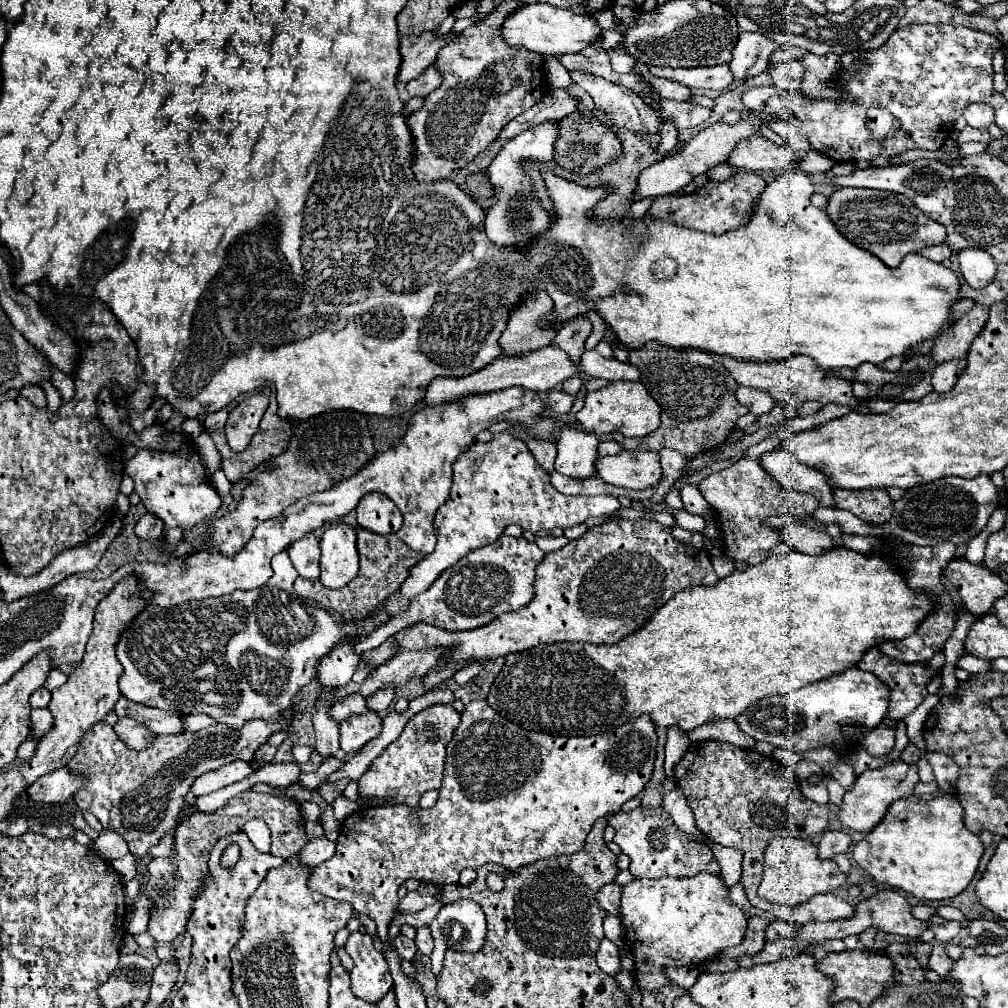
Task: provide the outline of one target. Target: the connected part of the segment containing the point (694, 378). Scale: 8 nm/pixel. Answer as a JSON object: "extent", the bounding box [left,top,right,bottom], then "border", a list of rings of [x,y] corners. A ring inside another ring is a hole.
{"extent":[611,343,747,457],"border":[[[647,343],[641,349],[629,351],[629,363],[639,367],[639,381],[645,385],[651,397],[661,403],[663,409],[661,427],[655,433],[639,439],[629,439],[621,433],[611,435],[629,451],[659,451],[663,447],[669,447],[683,453],[685,457],[697,457],[725,443],[729,439],[729,433],[733,433],[737,419],[747,413],[745,407],[737,403],[735,391],[739,385],[735,383],[731,373],[705,351],[679,351],[661,347],[657,343]]]}

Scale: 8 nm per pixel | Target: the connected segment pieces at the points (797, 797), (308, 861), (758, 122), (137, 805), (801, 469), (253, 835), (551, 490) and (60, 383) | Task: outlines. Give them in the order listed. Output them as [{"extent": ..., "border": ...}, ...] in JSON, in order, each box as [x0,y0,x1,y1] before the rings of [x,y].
[{"extent":[675,741,853,927],"border":[[[697,741],[675,767],[675,781],[689,799],[687,803],[695,813],[697,829],[711,843],[733,847],[743,853],[743,877],[739,883],[753,907],[791,921],[797,927],[811,921],[837,921],[853,915],[853,907],[833,893],[817,895],[797,907],[785,907],[771,905],[755,891],[757,875],[761,875],[761,853],[769,839],[787,835],[811,837],[825,831],[829,821],[829,807],[803,797],[791,767],[757,751],[739,749],[723,741]]]},{"extent":[299,837,335,867],"border":[[[319,837],[319,839],[311,839],[299,853],[299,859],[303,865],[307,867],[317,867],[323,861],[331,859],[335,855],[335,843],[329,841],[327,837]]]},{"extent":[637,111,777,197],"border":[[[743,111],[739,123],[735,123],[735,125],[727,125],[723,121],[709,125],[707,129],[697,133],[681,151],[677,151],[677,153],[665,157],[661,163],[655,163],[649,169],[645,169],[639,177],[637,195],[639,197],[659,197],[659,195],[677,193],[681,187],[689,185],[693,181],[693,177],[705,175],[709,171],[709,167],[715,167],[717,163],[725,163],[729,151],[733,151],[737,141],[747,139],[751,135],[759,135],[761,127],[765,127],[767,123],[771,123],[775,119],[777,119],[775,115],[769,115],[763,111]]]},{"extent":[67,707,303,857],"border":[[[291,707],[283,711],[279,721],[251,719],[241,729],[217,723],[197,733],[157,735],[145,751],[129,749],[109,723],[99,721],[97,727],[85,733],[77,755],[67,765],[71,771],[79,771],[87,777],[85,787],[73,795],[73,801],[81,811],[93,813],[103,829],[119,833],[135,857],[145,857],[149,847],[157,845],[161,837],[175,827],[185,795],[199,775],[237,759],[253,761],[255,751],[265,745],[273,733],[289,727],[293,717],[301,711],[303,709]]]},{"extent":[759,447,833,507],"border":[[[781,447],[775,451],[763,453],[759,457],[759,463],[773,479],[777,479],[787,489],[811,493],[825,507],[833,507],[833,491],[827,485],[825,475],[817,469],[801,465],[789,449]]]},{"extent":[242,819,270,853],"border":[[[252,819],[246,822],[242,830],[248,835],[256,849],[262,853],[270,851],[270,829],[263,820]]]},{"extent":[385,433,617,615],"border":[[[499,433],[495,435],[495,439],[491,443],[473,443],[455,463],[453,463],[453,485],[451,485],[451,493],[449,499],[445,501],[445,505],[439,507],[437,515],[435,515],[435,535],[437,535],[437,545],[435,551],[431,555],[425,555],[413,569],[409,579],[401,585],[401,591],[393,597],[389,597],[385,601],[385,611],[389,611],[389,615],[397,615],[401,611],[405,611],[411,603],[411,599],[419,593],[423,593],[447,567],[451,567],[453,563],[457,563],[467,551],[471,549],[479,549],[483,545],[493,543],[495,539],[501,537],[503,529],[511,523],[523,527],[525,531],[537,533],[539,529],[551,531],[555,527],[567,529],[573,527],[577,523],[585,523],[585,519],[589,517],[601,517],[605,513],[613,513],[617,499],[611,495],[603,495],[603,497],[567,497],[561,495],[549,481],[549,473],[535,461],[535,457],[531,455],[531,451],[527,449],[527,445],[521,439],[515,439],[511,433]]]},{"extent":[51,367,73,401],"border":[[[51,367],[51,369],[55,371],[53,375],[57,375],[57,377],[53,377],[53,379],[55,379],[55,381],[53,381],[53,385],[55,385],[55,389],[59,389],[59,393],[61,393],[63,401],[73,399],[73,379],[69,379],[67,375],[59,373],[55,367]]]}]

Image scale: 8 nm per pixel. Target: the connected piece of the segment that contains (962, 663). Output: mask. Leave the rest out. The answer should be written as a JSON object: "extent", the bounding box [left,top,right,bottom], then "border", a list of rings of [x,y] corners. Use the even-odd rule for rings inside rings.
{"extent":[957,655,991,673],"border":[[[963,655],[957,663],[959,669],[965,669],[969,673],[985,673],[985,671],[991,671],[991,663],[985,661],[985,659],[973,659],[971,655]]]}

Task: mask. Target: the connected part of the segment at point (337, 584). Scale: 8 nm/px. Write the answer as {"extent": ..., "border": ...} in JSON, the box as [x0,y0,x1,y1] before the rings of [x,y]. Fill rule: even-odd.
{"extent":[319,525,359,589],"border":[[[331,525],[321,537],[321,575],[319,581],[327,589],[341,589],[359,569],[359,555],[355,547],[355,529],[349,525]]]}

